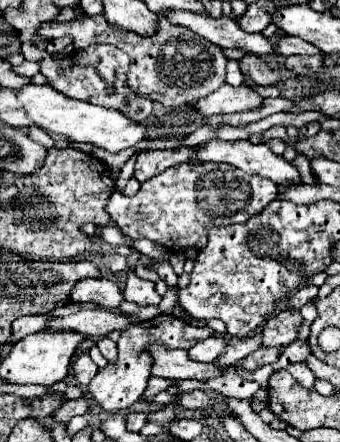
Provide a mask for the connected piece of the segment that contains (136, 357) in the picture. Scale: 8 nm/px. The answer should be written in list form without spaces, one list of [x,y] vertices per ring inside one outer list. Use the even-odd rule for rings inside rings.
[[[158,315],[150,321],[134,323],[126,331],[122,331],[122,337],[118,339],[118,363],[106,365],[104,369],[100,369],[96,373],[96,377],[90,381],[90,385],[84,387],[84,391],[104,411],[124,411],[130,405],[134,405],[146,389],[146,381],[150,377],[150,367],[152,367],[152,359],[146,353],[146,347],[150,343],[162,343],[170,349],[190,349],[198,341],[204,341],[212,335],[216,335],[216,333],[210,327],[192,327],[190,323],[186,323],[184,319],[174,317],[174,315]]]

